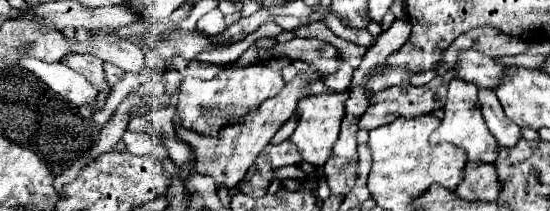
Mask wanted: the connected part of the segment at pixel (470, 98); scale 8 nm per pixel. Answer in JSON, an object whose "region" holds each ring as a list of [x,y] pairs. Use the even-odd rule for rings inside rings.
{"region":[[[451,80],[449,90],[447,90],[447,98],[443,104],[443,118],[439,128],[431,134],[429,144],[441,144],[441,142],[449,142],[455,144],[459,148],[465,150],[467,160],[475,160],[475,162],[495,162],[497,158],[497,140],[491,136],[491,132],[487,130],[487,124],[479,112],[479,104],[477,104],[477,86],[463,82],[463,80]]]}

